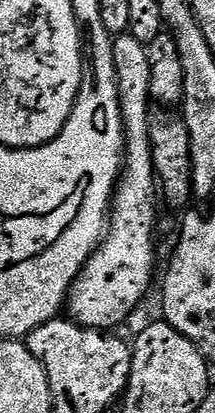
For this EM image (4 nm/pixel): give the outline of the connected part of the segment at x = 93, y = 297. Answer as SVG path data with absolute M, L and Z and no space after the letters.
M131 35L113 40L115 78L119 90L121 117L125 123L125 163L109 214L109 226L101 245L83 266L79 278L69 287L67 301L68 319L84 328L117 330L117 327L136 310L141 299L153 284L153 267L157 264L157 208L159 209L159 185L153 173L153 143L149 141L149 114L151 111L151 62L147 62L148 47Z

